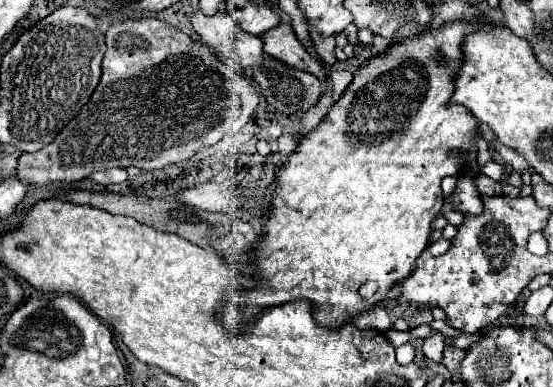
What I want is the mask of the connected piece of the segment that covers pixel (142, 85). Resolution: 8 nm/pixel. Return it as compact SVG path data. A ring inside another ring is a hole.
M144 17L110 25L106 31L106 45L108 51L102 59L102 77L90 101L50 145L38 153L20 155L16 167L16 177L20 181L48 187L54 183L74 183L108 167L132 165L140 169L162 169L170 163L190 159L204 147L216 145L232 125L234 131L242 129L254 113L250 81L242 73L234 73L220 63L218 57L210 53L208 45L192 41L186 33L162 19Z

